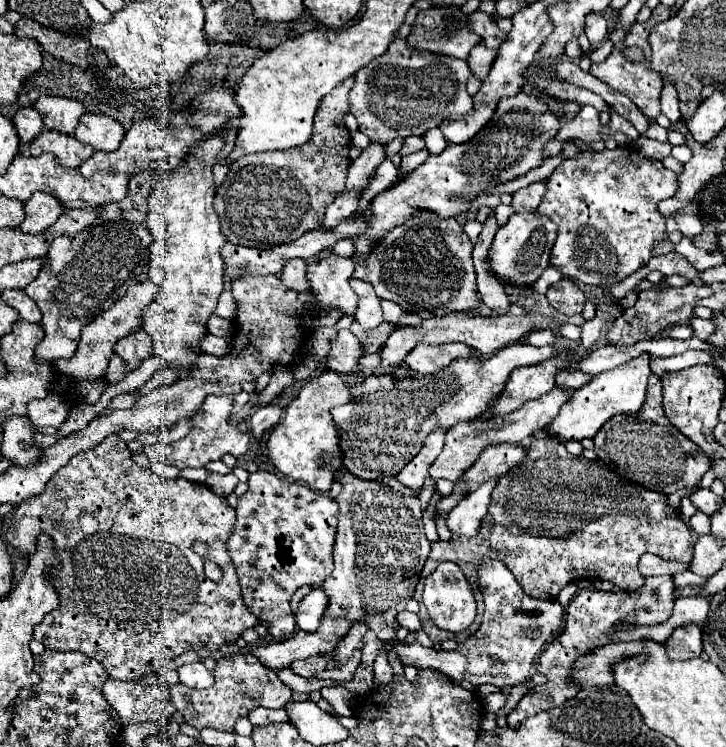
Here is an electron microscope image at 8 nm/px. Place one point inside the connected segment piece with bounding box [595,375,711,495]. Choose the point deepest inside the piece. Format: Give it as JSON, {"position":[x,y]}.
{"position":[644,447]}

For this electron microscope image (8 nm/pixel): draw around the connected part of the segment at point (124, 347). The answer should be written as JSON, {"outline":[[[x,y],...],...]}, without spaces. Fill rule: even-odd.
{"outline":[[[137,329],[135,333],[119,339],[113,345],[113,353],[121,357],[127,371],[133,371],[141,365],[143,359],[151,355],[151,337],[145,337],[143,329]]]}

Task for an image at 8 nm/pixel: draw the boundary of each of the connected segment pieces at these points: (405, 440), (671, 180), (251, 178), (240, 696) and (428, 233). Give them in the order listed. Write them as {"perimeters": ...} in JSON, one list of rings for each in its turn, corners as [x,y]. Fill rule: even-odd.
{"perimeters":[[[[515,343],[485,359],[473,351],[469,357],[459,357],[447,369],[427,377],[395,379],[391,373],[367,377],[347,405],[339,405],[331,411],[339,429],[343,467],[361,479],[395,477],[407,461],[421,451],[425,437],[431,431],[439,427],[447,431],[457,423],[481,417],[493,399],[499,397],[515,367],[537,365],[553,355],[553,345],[533,347]]],[[[633,143],[619,145],[609,151],[581,149],[577,157],[563,161],[547,181],[547,191],[537,207],[539,215],[549,217],[557,225],[557,239],[551,249],[551,265],[573,281],[589,285],[615,285],[647,265],[655,241],[667,239],[665,217],[657,211],[657,203],[675,195],[677,175],[663,167],[657,159],[643,157]]],[[[355,77],[341,81],[323,99],[315,117],[313,137],[307,145],[287,151],[247,155],[229,167],[213,203],[221,221],[221,231],[229,243],[269,249],[295,241],[323,223],[327,205],[343,191],[345,173],[351,163],[351,141],[343,115],[349,113],[349,91],[353,83]]],[[[255,655],[223,657],[217,661],[213,675],[214,685],[203,691],[187,689],[181,683],[171,687],[171,699],[175,709],[185,717],[187,725],[199,731],[205,727],[231,731],[229,727],[233,727],[239,717],[247,716],[251,709],[255,707],[281,709],[292,697],[291,689],[281,679],[277,679],[275,673],[263,669],[263,665],[259,663],[259,659],[255,659]]],[[[419,211],[419,213],[415,213],[415,217],[407,219],[403,225],[399,225],[387,233],[387,237],[379,243],[379,247],[375,247],[367,255],[367,265],[357,265],[355,279],[369,281],[381,299],[389,299],[389,301],[401,305],[409,313],[417,313],[423,319],[441,317],[455,309],[479,307],[477,275],[475,275],[471,251],[473,251],[473,247],[471,247],[469,237],[465,235],[461,225],[453,217],[443,219],[443,217],[437,217],[435,213]]]]}

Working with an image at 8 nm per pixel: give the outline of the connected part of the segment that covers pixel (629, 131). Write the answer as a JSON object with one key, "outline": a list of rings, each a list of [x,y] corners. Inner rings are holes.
{"outline":[[[612,108],[609,112],[610,122],[606,126],[608,129],[620,130],[626,136],[628,141],[635,141],[639,136],[639,132],[629,123],[625,118],[621,117],[617,112]]]}

